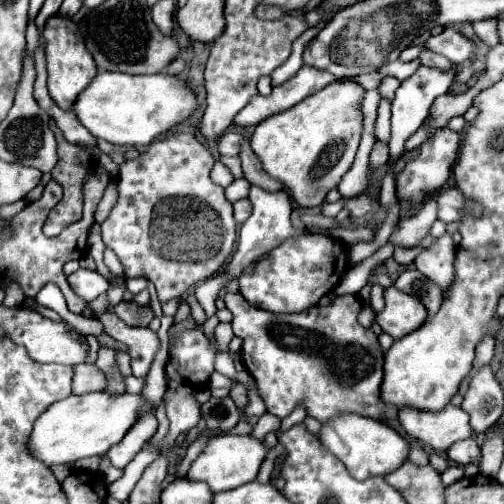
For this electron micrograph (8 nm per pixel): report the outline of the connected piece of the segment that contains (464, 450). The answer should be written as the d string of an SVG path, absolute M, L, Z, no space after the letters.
M466 439L466 441L456 443L456 447L448 449L446 455L448 455L448 459L450 459L452 463L462 465L462 467L464 467L464 465L470 465L470 463L478 465L480 459L482 459L482 451L480 451L480 445L478 445L476 439Z

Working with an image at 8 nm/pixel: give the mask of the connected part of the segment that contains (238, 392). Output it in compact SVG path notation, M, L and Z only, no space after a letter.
M236 383L236 385L230 389L230 395L232 395L236 407L244 409L244 407L248 405L248 393L246 393L246 387L244 387L242 383Z

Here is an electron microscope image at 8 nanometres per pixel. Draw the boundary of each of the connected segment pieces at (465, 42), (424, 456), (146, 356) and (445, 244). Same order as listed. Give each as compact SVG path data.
M446 27L438 37L430 37L424 45L426 49L448 57L454 65L468 61L476 51L476 43L454 27Z
M410 443L410 455L408 455L408 459L412 463L416 463L418 467L428 465L428 453L420 445L414 445L414 443Z
M100 313L100 315L92 315L92 317L104 325L104 331L110 337L128 345L130 357L132 357L132 375L146 377L146 373L160 349L158 335L148 327L126 325L122 319L118 319L116 313Z
M446 233L442 237L438 237L430 249L424 249L414 259L414 265L420 273L424 273L428 279L432 279L436 285L440 285L442 293L446 293L456 277L454 261L456 261L456 245L454 245L452 237Z

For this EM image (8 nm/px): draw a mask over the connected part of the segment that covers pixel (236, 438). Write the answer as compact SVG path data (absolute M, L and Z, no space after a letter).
M226 433L226 435L218 435L212 437L204 451L192 461L190 469L188 469L188 481L204 481L208 483L212 493L220 493L220 491L230 491L236 489L248 481L254 481L254 477L258 475L260 463L264 461L266 455L266 447L262 441L254 439L252 435L234 435L234 433Z

